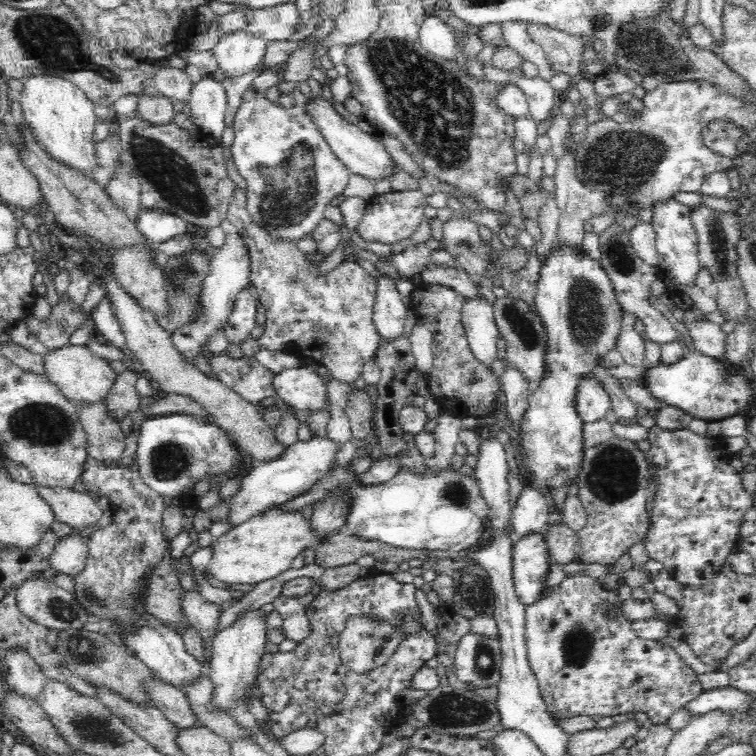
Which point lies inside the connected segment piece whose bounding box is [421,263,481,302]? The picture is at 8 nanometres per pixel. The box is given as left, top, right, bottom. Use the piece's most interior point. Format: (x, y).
(458, 280)

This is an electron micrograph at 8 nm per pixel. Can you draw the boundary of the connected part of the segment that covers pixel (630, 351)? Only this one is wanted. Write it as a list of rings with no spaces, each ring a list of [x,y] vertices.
[[[627,312],[623,313],[615,350],[619,351],[624,361],[631,365],[643,366],[645,358],[645,338],[636,331],[638,315]]]

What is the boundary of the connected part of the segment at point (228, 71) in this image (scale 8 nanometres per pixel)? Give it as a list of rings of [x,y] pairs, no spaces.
[[[238,30],[221,34],[218,43],[210,51],[218,68],[228,78],[238,78],[262,62],[266,49],[267,44],[263,38]]]

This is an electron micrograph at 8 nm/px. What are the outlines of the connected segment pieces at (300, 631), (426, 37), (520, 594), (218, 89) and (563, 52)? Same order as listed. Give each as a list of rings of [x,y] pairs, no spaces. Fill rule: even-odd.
[[[282,594],[273,600],[274,610],[282,617],[281,629],[286,639],[300,644],[310,634],[310,623],[304,606],[298,599]]]
[[[425,16],[419,35],[428,52],[446,59],[457,59],[453,33],[438,17]]]
[[[543,533],[530,534],[530,536],[515,539],[512,550],[512,564],[513,583],[518,600],[525,607],[542,600],[545,591],[549,588],[546,580],[548,580],[548,574],[550,574],[551,564],[550,555],[543,539]]]
[[[206,75],[200,82],[193,84],[188,102],[191,121],[194,126],[220,140],[226,128],[226,91],[213,76]]]
[[[527,22],[525,25],[532,42],[542,47],[549,66],[555,74],[559,72],[570,76],[586,74],[582,67],[585,45],[581,37],[548,28],[543,24]]]

